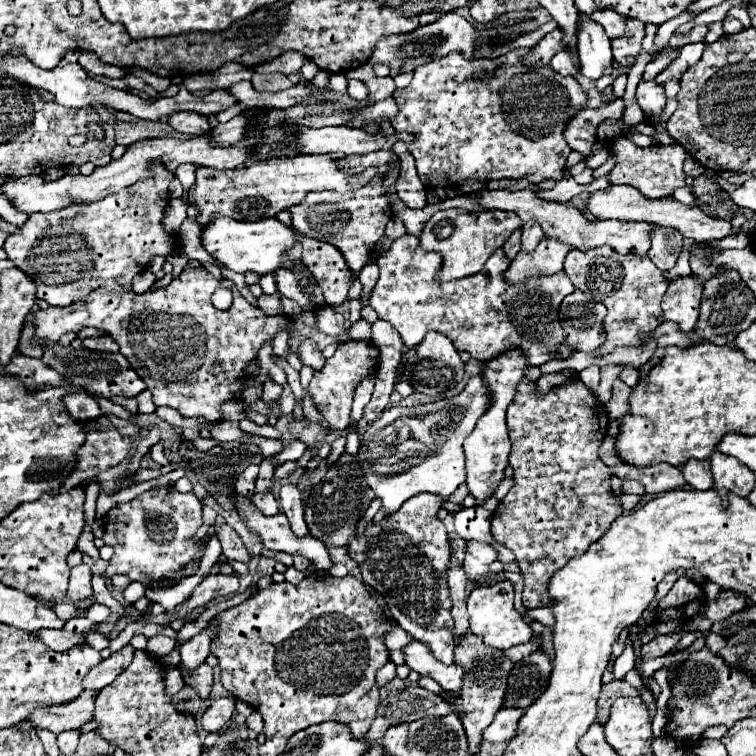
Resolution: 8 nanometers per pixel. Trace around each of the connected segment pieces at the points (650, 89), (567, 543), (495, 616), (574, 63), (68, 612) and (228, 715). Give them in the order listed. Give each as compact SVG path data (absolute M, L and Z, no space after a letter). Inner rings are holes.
M640 81L640 83L638 83L638 89L636 89L636 99L638 99L640 107L642 107L646 113L650 113L648 123L654 123L654 121L658 119L662 107L666 105L664 89L662 89L658 83L654 83L654 81L648 81L648 83Z
M522 379L516 397L508 407L506 421L512 441L510 467L514 469L514 487L498 503L492 515L492 537L516 555L516 563L524 577L524 607L548 607L546 589L552 573L558 571L564 561L582 555L622 513L618 497L610 489L612 471L598 457L598 447L608 429L608 413L582 381L554 387L548 395L536 395L534 385L528 379Z
M510 581L492 583L488 587L478 587L468 597L468 619L470 619L470 631L476 637L482 637L482 641L496 649L510 649L514 645L526 643L532 637L530 625L522 619L522 615L514 609L514 589Z
M564 49L560 53L556 53L552 57L552 69L560 75L572 75L576 77L580 73L580 65L578 65L578 53L576 49Z
M42 601L42 602L46 603L46 605L48 606L51 606L52 609L54 609L57 617L62 621L66 622L74 617L80 617L80 611L71 604L54 603L54 602L46 602L46 601Z
M222 697L222 699L212 701L212 705L204 711L204 715L200 719L200 727L208 733L224 729L226 723L232 719L234 705L236 705L236 699L232 699L232 697Z

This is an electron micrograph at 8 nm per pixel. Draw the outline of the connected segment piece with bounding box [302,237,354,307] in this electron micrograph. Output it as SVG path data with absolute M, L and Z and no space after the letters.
M310 237L302 239L302 247L302 261L324 291L326 303L332 307L342 305L348 297L354 273L348 269L348 265L344 265L340 249Z

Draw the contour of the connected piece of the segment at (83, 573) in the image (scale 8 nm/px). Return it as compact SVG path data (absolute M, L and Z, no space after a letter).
M80 563L78 567L72 567L70 571L70 585L68 585L68 599L70 601L84 601L92 597L90 587L90 567L86 563Z

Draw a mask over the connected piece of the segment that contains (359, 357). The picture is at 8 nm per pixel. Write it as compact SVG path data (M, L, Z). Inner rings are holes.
M348 341L340 343L336 353L326 359L326 365L314 373L308 385L308 391L314 399L314 405L322 413L322 417L330 423L332 431L344 431L348 427L348 417L350 417L350 405L354 397L356 385L368 375L370 371L376 371L378 367L378 349L370 341Z

